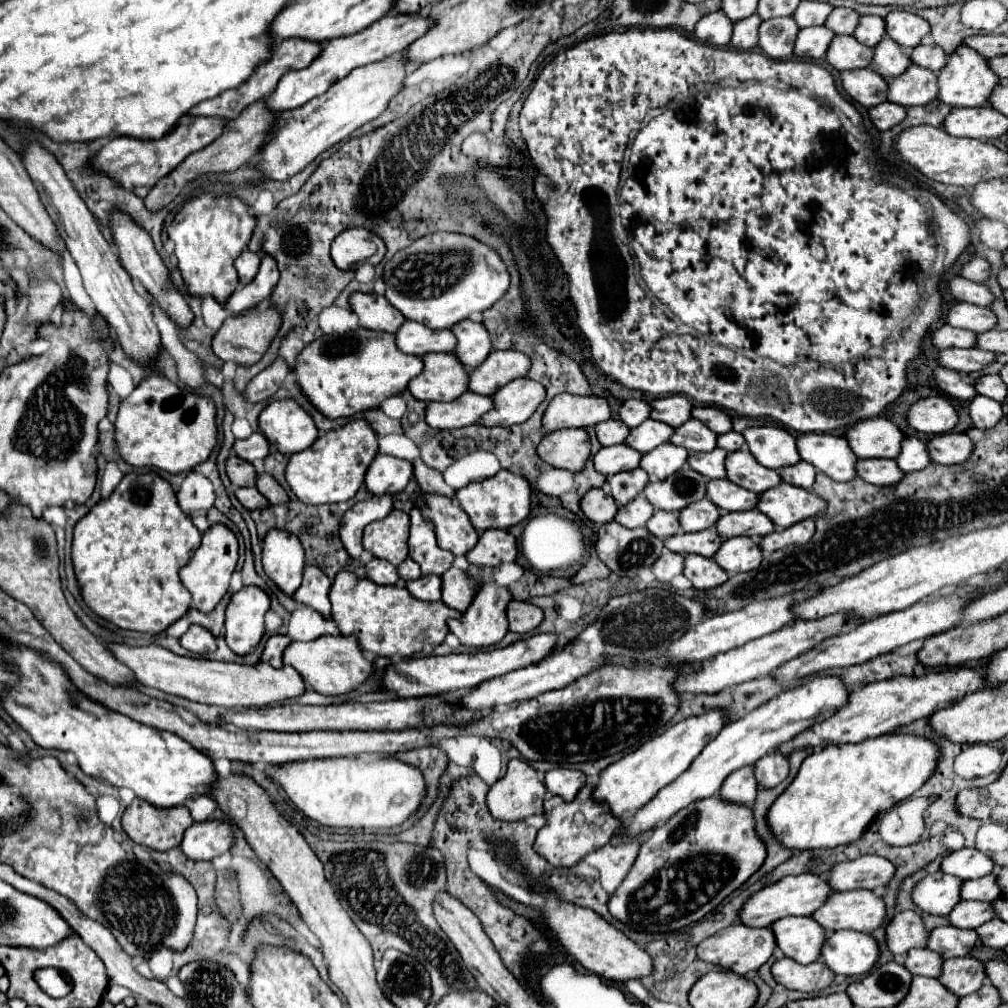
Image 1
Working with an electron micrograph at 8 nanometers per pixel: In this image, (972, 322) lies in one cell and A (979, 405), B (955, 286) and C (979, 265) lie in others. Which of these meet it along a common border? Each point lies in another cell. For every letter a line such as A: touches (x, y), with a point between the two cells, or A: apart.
A: apart
B: touches (971, 303)
C: apart

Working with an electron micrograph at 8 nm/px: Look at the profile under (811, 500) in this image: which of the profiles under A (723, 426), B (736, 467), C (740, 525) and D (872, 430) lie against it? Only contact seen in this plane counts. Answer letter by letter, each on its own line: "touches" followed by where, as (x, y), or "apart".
A: apart
B: touches (770, 488)
C: touches (766, 516)
D: apart

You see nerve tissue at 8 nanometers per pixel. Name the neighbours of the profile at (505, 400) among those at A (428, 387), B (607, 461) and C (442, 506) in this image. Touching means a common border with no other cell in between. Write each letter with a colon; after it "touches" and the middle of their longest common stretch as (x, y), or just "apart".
A: apart
B: apart
C: apart

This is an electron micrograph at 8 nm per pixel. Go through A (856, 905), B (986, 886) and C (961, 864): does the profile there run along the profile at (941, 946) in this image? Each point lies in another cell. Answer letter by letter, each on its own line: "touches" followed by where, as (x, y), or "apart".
A: apart
B: apart
C: apart

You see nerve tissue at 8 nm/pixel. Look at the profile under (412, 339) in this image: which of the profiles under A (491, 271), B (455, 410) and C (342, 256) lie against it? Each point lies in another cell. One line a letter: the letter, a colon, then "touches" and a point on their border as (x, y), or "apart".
A: touches (425, 325)
B: apart
C: apart

